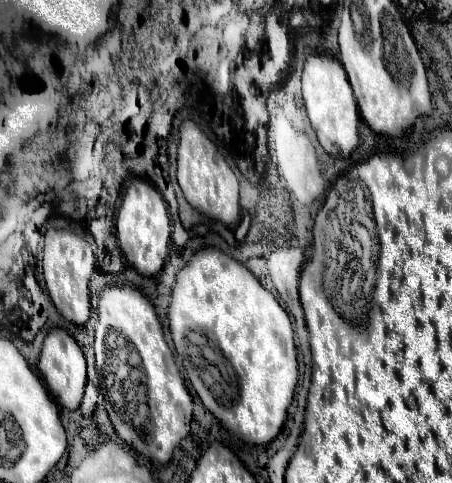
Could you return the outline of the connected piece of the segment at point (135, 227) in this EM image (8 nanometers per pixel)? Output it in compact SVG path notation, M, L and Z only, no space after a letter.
M142 178L130 180L116 218L116 238L126 262L142 276L156 276L170 254L170 236L172 228L162 194Z

